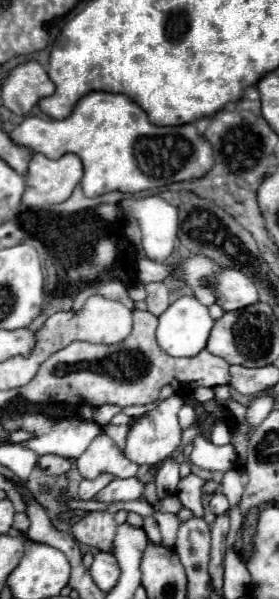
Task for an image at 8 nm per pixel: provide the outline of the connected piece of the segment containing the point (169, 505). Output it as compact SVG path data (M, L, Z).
M167 496L157 506L159 512L179 512L181 508L183 508L183 504L181 504L181 500L177 496Z

